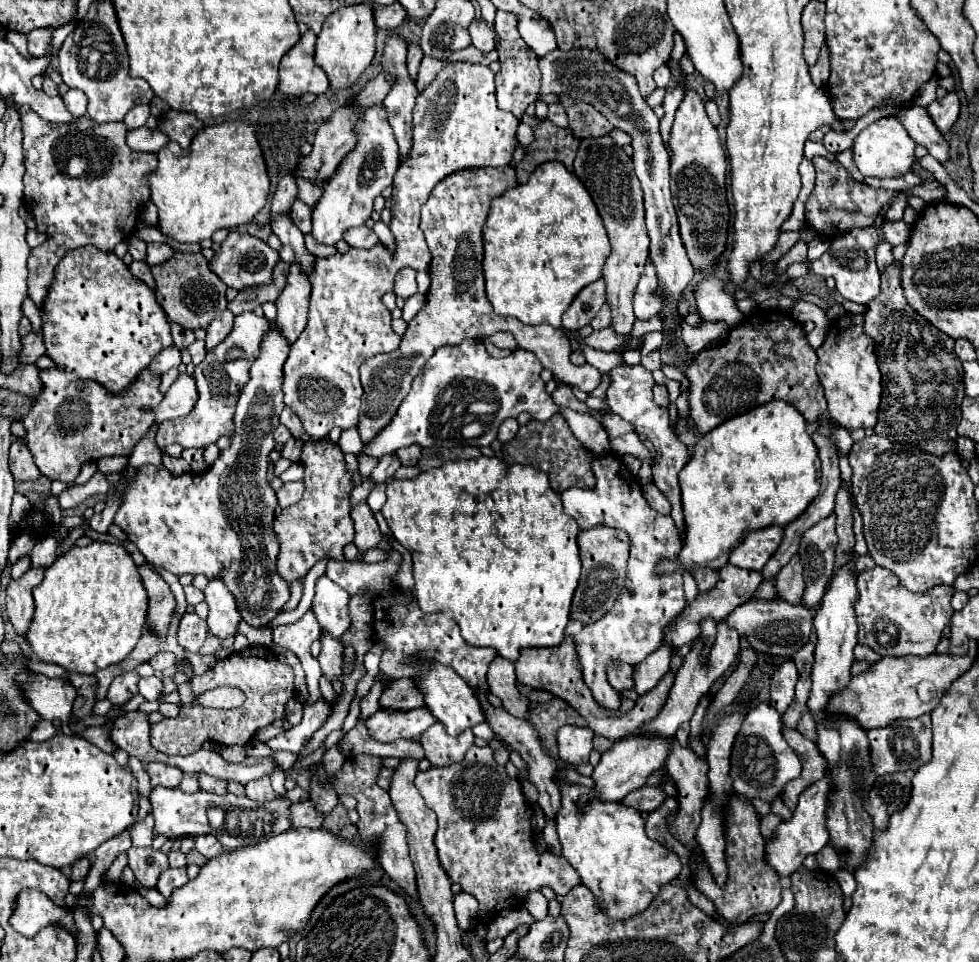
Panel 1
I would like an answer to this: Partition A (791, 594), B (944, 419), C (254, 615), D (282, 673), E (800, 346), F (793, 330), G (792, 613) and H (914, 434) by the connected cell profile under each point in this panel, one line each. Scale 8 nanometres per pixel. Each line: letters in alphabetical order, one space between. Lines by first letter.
A
B H
C
D
E F
G

